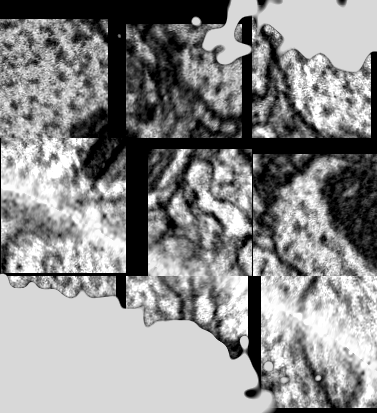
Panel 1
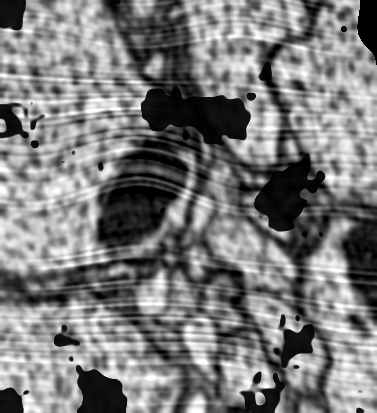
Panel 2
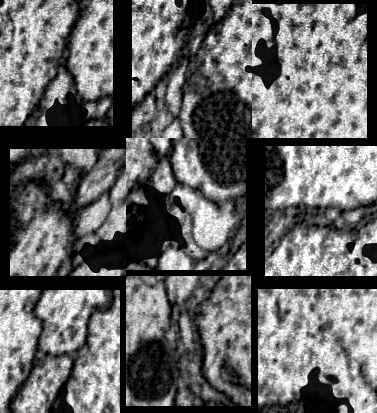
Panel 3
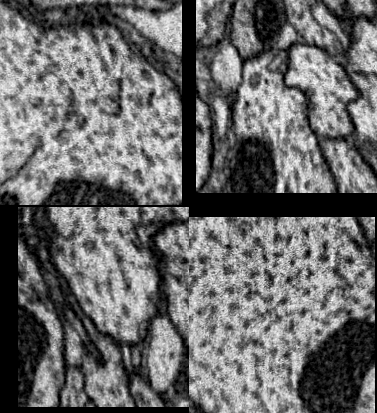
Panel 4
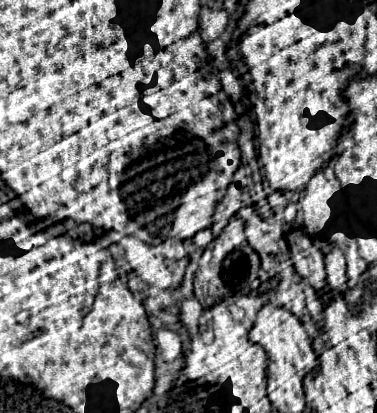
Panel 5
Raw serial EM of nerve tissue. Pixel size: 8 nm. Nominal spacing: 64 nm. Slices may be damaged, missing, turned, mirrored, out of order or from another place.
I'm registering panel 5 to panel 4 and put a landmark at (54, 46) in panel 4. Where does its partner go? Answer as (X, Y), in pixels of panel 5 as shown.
(43, 249)

